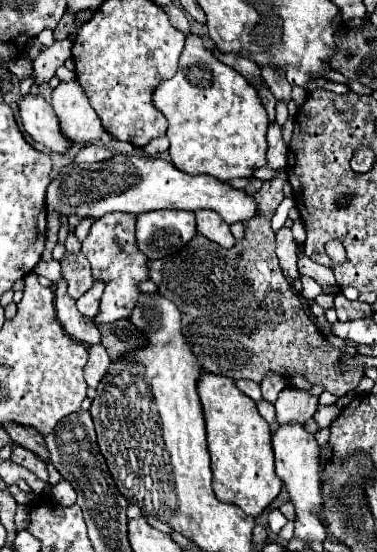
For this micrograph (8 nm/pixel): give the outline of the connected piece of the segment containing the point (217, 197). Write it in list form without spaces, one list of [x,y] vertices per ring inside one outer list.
[[[117,153],[101,163],[69,163],[63,167],[47,187],[47,209],[59,211],[63,217],[101,217],[111,211],[145,213],[157,209],[211,209],[221,215],[229,225],[245,223],[259,215],[257,203],[243,189],[233,189],[229,183],[221,183],[207,175],[187,175],[175,169],[173,163],[147,155],[123,155]]]

